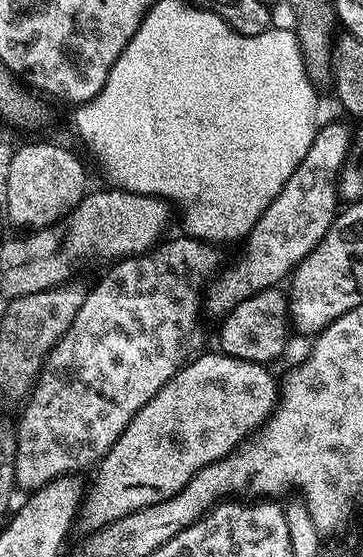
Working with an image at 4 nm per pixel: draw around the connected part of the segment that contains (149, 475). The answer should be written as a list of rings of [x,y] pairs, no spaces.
[[[219,350],[208,352],[205,356],[200,356],[197,360],[192,360],[188,365],[187,364],[188,361],[183,366],[177,368],[176,373],[166,382],[166,386],[162,386],[162,390],[158,390],[158,394],[154,394],[154,398],[150,398],[150,402],[146,402],[146,406],[142,406],[142,410],[127,424],[127,428],[123,431],[123,434],[119,436],[118,442],[116,442],[111,450],[108,451],[104,457],[101,457],[101,460],[97,463],[97,466],[99,466],[91,484],[88,484],[87,490],[83,495],[77,514],[77,520],[74,525],[75,531],[82,533],[82,536],[91,535],[98,529],[104,528],[110,522],[117,521],[118,518],[128,516],[138,509],[156,505],[158,502],[165,501],[166,498],[172,497],[178,490],[188,484],[190,478],[192,478],[198,470],[204,469],[206,465],[210,465],[224,456],[228,456],[233,449],[239,447],[249,435],[256,431],[256,429],[271,416],[272,409],[276,407],[278,392],[274,384],[272,388],[272,376],[268,373],[269,369],[265,367],[265,365],[246,362],[233,356],[225,356],[224,353]]]

